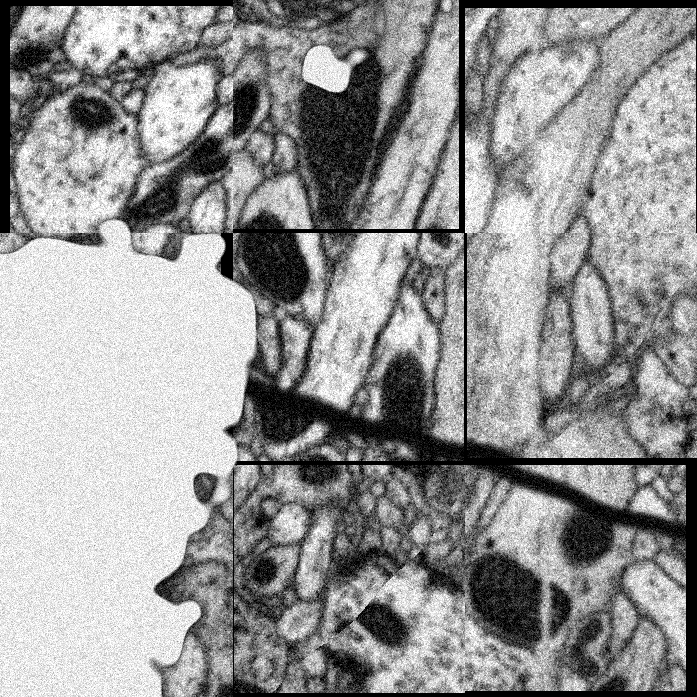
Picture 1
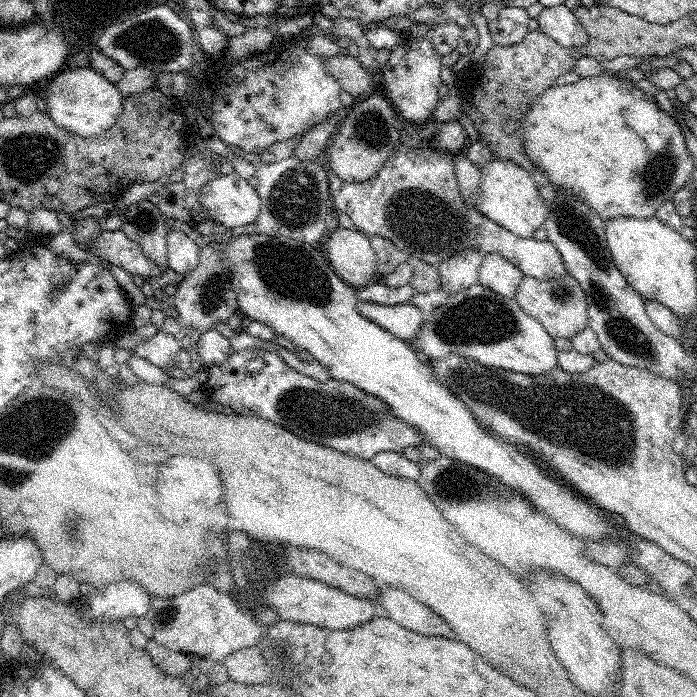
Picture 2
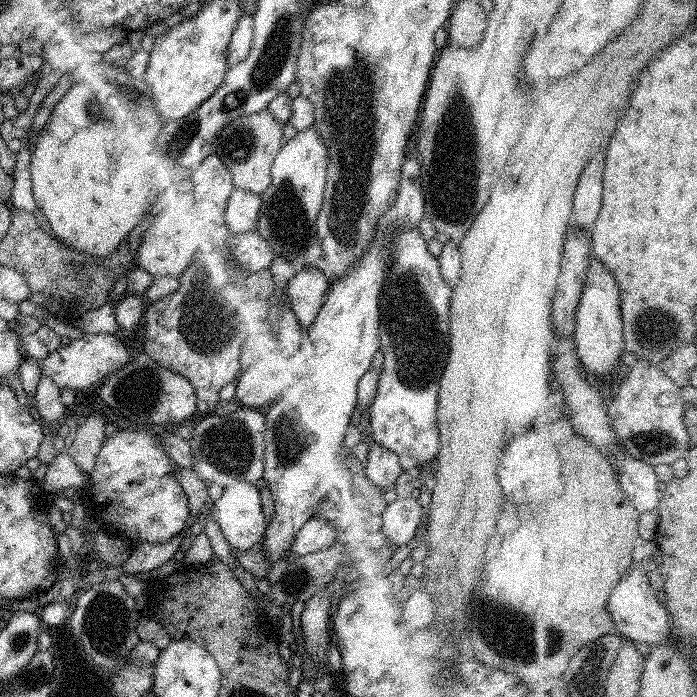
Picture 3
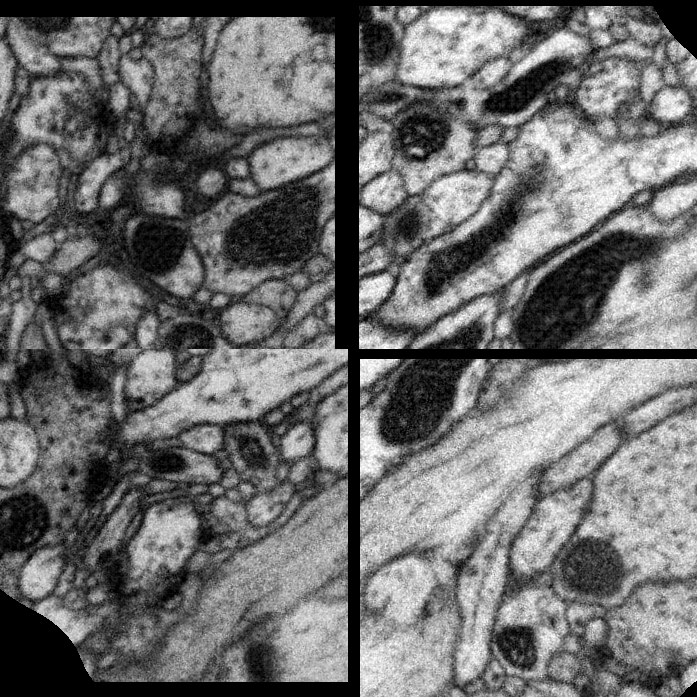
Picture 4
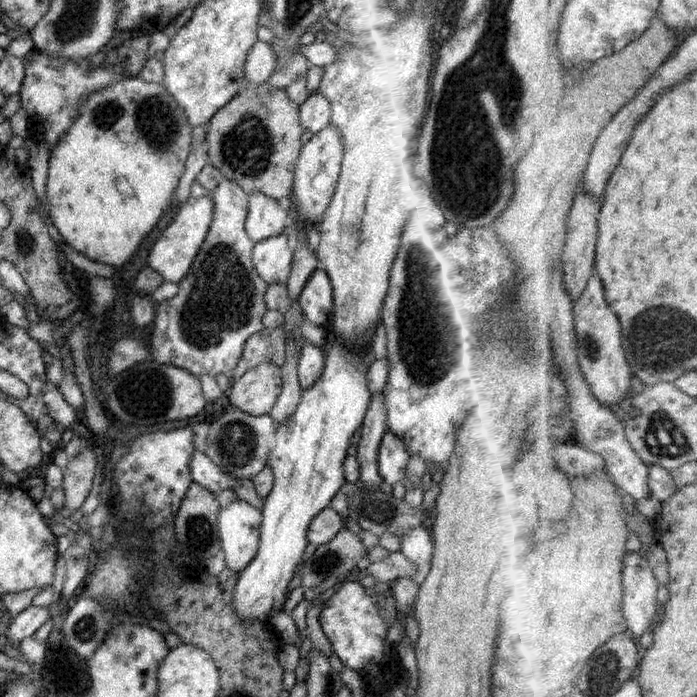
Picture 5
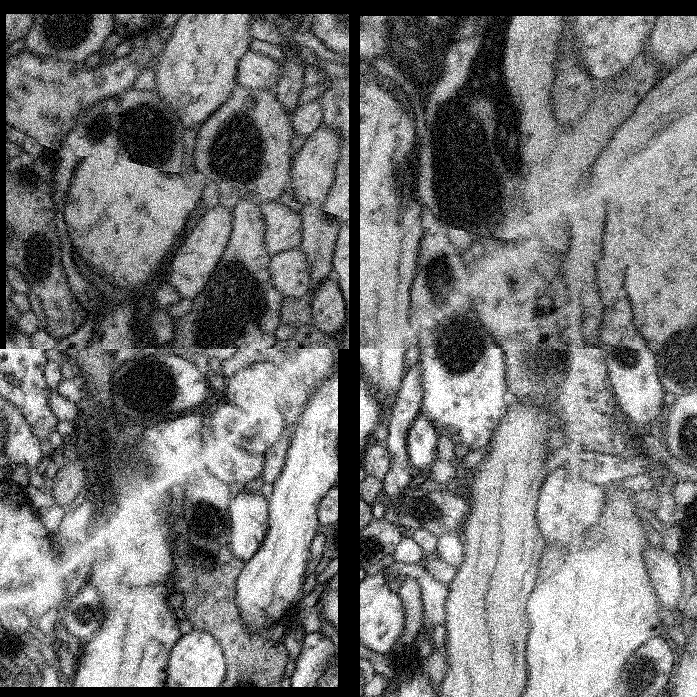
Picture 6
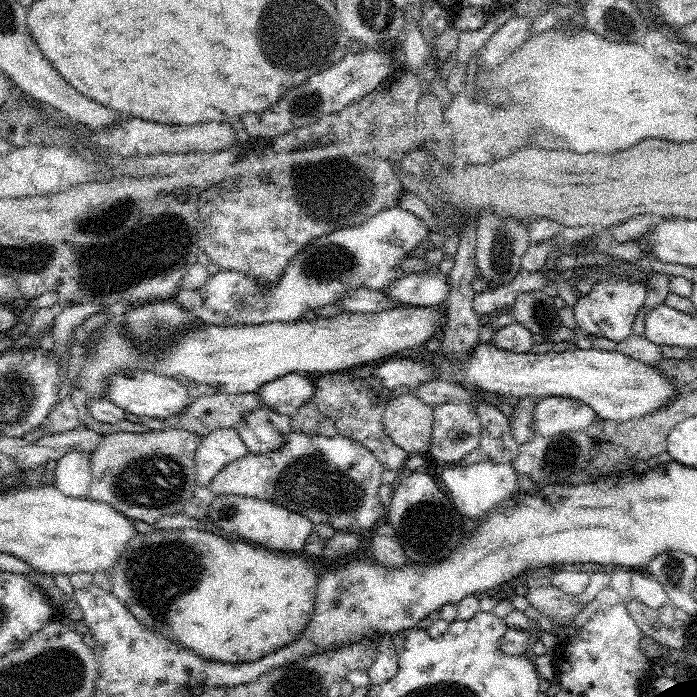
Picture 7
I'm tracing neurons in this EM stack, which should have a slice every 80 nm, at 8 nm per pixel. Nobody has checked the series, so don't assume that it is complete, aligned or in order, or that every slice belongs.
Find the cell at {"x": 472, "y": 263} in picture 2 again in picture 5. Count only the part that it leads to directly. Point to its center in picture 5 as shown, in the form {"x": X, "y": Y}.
{"x": 272, "y": 256}

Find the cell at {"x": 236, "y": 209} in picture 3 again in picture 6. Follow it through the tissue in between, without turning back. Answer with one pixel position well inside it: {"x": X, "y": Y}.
{"x": 283, "y": 226}

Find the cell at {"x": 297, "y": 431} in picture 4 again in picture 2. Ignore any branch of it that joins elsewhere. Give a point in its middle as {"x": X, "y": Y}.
{"x": 212, "y": 347}

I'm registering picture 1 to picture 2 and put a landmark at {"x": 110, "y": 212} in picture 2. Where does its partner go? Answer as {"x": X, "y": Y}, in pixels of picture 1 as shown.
{"x": 275, "y": 604}

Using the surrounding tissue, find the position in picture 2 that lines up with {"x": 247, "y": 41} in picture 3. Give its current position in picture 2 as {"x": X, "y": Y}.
{"x": 664, "y": 332}

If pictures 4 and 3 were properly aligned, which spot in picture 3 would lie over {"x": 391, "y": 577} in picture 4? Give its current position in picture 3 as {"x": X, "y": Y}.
{"x": 518, "y": 478}

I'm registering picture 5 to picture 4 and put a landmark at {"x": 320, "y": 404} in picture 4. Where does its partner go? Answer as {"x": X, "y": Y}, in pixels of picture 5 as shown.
{"x": 379, "y": 424}

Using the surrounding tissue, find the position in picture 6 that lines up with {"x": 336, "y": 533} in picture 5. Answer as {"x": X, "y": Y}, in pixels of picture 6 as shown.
{"x": 364, "y": 526}

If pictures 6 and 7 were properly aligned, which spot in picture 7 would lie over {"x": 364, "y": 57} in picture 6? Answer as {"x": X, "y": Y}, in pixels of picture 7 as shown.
{"x": 42, "y": 383}

